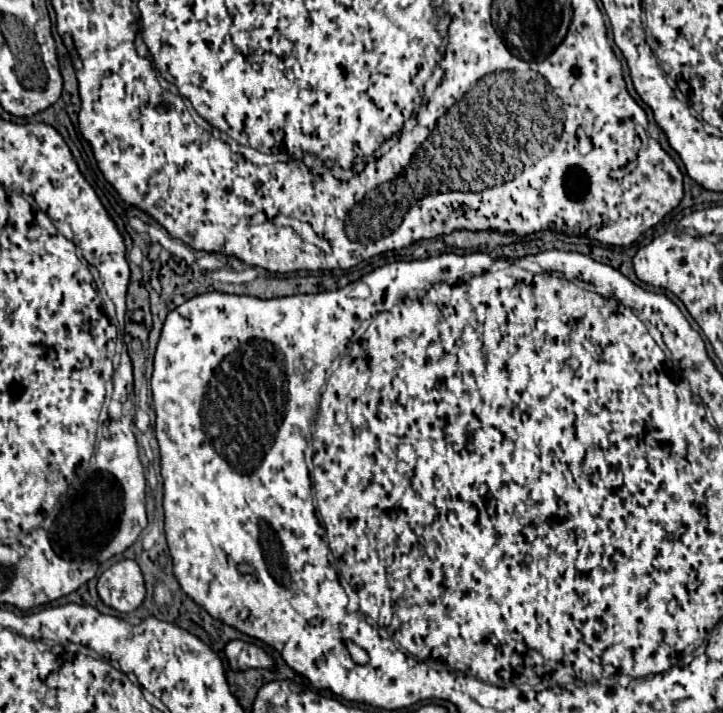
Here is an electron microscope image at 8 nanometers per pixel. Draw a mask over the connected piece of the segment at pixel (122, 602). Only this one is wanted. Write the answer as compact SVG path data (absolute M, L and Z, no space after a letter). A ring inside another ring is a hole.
M121 560L107 568L97 582L101 600L117 612L133 612L145 598L145 580L135 560Z

